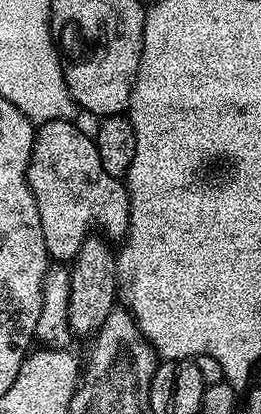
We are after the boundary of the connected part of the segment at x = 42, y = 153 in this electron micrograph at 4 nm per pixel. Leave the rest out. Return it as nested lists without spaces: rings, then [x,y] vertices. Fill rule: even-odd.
[[[46,121],[43,122],[35,130],[32,139],[32,154],[28,160],[28,186],[32,188],[34,195],[34,203],[38,207],[38,215],[42,219],[42,239],[46,239],[46,247],[48,248],[49,258],[56,263],[68,263],[75,257],[76,252],[82,247],[82,243],[93,232],[95,225],[101,225],[103,236],[108,239],[112,237],[123,238],[128,231],[128,190],[125,182],[118,177],[106,175],[106,171],[102,167],[102,159],[98,159],[98,151],[96,150],[96,142],[91,136],[88,137],[84,133],[79,133],[75,129],[75,124],[72,121]]]

